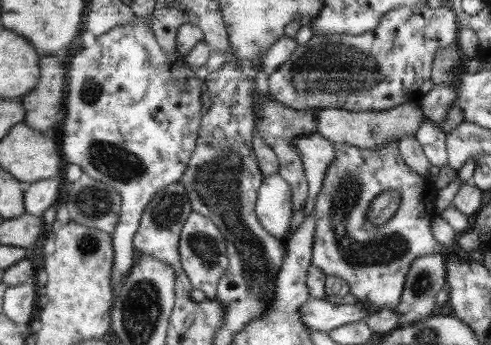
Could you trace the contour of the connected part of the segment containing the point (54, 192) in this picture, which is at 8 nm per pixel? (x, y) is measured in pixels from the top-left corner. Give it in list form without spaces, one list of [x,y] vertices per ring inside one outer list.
[[[59,178],[27,183],[24,188],[24,208],[28,214],[49,218],[60,202]]]

